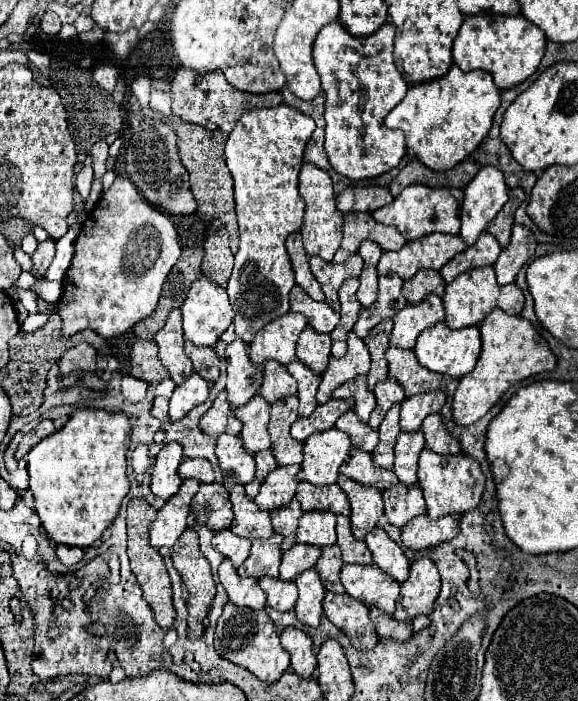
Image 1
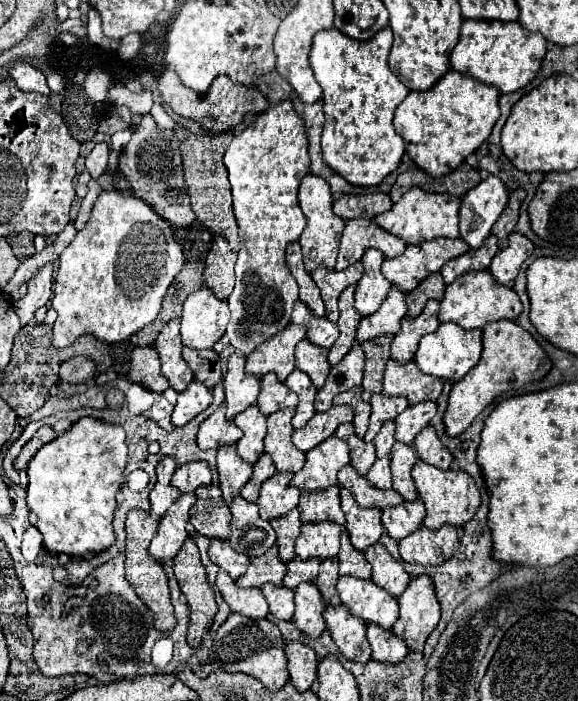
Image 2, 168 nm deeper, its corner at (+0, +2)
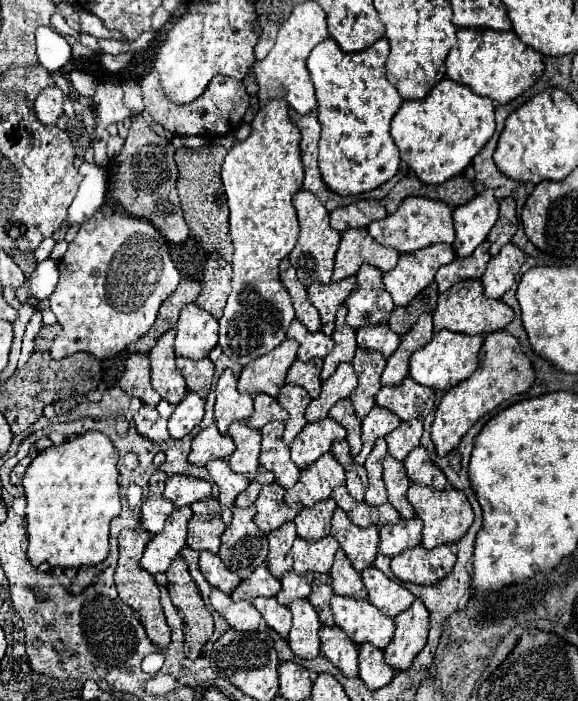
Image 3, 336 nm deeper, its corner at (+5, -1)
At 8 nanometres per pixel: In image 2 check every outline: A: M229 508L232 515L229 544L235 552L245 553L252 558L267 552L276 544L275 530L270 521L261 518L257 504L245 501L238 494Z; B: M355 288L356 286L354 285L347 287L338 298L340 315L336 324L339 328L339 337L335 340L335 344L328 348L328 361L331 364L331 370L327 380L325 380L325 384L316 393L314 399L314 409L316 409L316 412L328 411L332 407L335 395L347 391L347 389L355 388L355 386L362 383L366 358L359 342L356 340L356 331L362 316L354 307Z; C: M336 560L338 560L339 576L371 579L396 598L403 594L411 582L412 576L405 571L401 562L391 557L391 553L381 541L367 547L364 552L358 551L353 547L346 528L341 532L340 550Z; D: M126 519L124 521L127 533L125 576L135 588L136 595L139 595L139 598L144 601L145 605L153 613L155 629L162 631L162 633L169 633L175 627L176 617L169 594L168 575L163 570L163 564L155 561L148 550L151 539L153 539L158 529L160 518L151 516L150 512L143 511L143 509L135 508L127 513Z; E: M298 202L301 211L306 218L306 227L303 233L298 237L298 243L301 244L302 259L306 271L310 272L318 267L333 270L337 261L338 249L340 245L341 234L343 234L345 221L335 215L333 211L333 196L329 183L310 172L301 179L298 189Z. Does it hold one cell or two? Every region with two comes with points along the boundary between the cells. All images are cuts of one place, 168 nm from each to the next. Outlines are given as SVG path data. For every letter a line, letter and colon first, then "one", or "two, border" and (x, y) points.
A: one
B: two, border (355, 339), (342, 358), (331, 366)
C: two, border (364, 552), (364, 558), (371, 566), (370, 578)
D: one
E: one

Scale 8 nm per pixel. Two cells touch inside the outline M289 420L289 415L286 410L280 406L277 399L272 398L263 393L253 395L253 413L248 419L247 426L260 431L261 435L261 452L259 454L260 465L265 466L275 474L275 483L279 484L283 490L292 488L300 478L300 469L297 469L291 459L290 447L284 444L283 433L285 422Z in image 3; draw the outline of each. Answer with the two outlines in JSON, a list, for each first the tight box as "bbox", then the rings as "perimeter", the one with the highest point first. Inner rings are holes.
[{"bbox":[246,393,289,431],"perimeter":[[[263,393],[253,395],[253,413],[246,422],[247,426],[256,431],[261,431],[263,426],[273,422],[273,420],[285,423],[289,420],[289,415],[280,406],[278,400],[272,396]]]},{"bbox":[259,420,301,490],"perimeter":[[[273,420],[261,428],[259,462],[275,474],[275,483],[279,484],[279,487],[289,490],[298,482],[301,471],[292,462],[290,447],[284,444],[284,428],[285,423],[278,420]]]}]

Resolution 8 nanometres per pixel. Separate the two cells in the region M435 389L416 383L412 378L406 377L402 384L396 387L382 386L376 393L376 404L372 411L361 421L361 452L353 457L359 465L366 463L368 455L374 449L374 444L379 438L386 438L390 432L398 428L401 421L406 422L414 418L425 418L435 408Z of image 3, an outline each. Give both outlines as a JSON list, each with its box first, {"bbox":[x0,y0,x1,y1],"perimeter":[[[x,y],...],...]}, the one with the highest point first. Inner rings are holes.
[{"bbox":[375,377,435,422],"perimeter":[[[406,377],[396,387],[382,386],[376,393],[375,406],[386,408],[406,422],[414,418],[425,418],[435,408],[435,389],[416,383]]]},{"bbox":[353,406,401,465],"perimeter":[[[375,406],[368,413],[364,420],[361,421],[361,452],[353,457],[354,462],[359,465],[366,463],[368,455],[374,449],[374,444],[379,438],[386,438],[390,432],[398,428],[401,420],[399,416],[395,416],[393,412]]]}]

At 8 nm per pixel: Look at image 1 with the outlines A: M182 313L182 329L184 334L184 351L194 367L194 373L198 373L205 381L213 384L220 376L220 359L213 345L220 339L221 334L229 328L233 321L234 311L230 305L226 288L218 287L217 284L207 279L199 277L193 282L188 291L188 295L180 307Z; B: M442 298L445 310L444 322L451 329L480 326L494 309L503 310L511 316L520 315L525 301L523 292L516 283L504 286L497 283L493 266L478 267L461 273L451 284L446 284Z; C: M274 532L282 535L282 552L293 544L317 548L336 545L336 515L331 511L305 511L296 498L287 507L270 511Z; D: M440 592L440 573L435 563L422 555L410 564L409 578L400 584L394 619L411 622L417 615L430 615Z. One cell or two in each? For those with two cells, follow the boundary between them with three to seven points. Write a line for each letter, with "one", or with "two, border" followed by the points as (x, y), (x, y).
A: two, border (186, 340), (190, 340), (197, 346), (210, 346), (212, 348)
B: one
C: two, border (303, 512), (295, 529), (296, 542)
D: one

